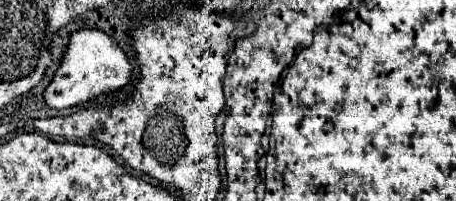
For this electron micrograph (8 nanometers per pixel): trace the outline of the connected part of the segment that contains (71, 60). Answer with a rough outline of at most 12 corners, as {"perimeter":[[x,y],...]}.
{"perimeter":[[99,29],[69,35],[43,97],[67,109],[121,89],[131,65]]}

